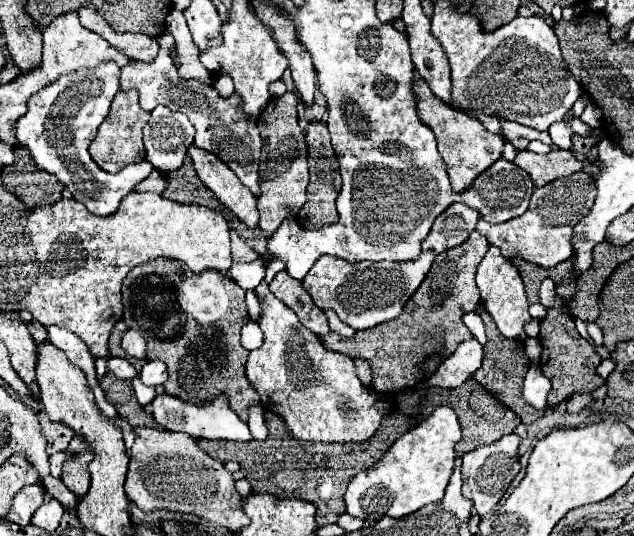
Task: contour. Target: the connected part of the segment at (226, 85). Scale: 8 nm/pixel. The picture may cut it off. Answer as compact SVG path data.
M228 75L218 76L214 80L213 86L215 87L215 89L217 89L217 91L222 97L229 97L234 92L233 81Z

